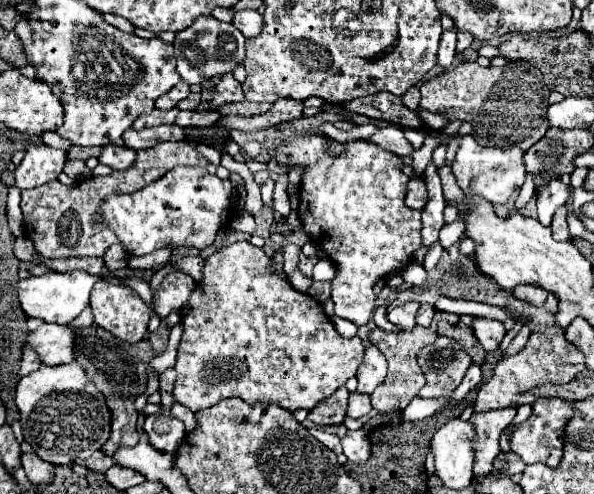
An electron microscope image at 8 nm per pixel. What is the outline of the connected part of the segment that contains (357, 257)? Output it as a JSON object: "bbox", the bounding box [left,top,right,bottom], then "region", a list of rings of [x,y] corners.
{"bbox":[274,132,422,327],"region":[[[294,132],[286,140],[274,144],[274,158],[286,170],[302,168],[304,174],[298,192],[298,216],[302,228],[334,262],[336,278],[332,280],[331,298],[335,304],[335,315],[354,320],[360,327],[368,323],[374,312],[374,284],[392,272],[408,268],[412,264],[412,254],[422,246],[422,210],[412,210],[404,204],[410,178],[402,172],[404,162],[400,156],[368,140],[348,140],[344,142],[344,152],[332,156],[328,154],[328,142],[330,138],[324,134]]]}

